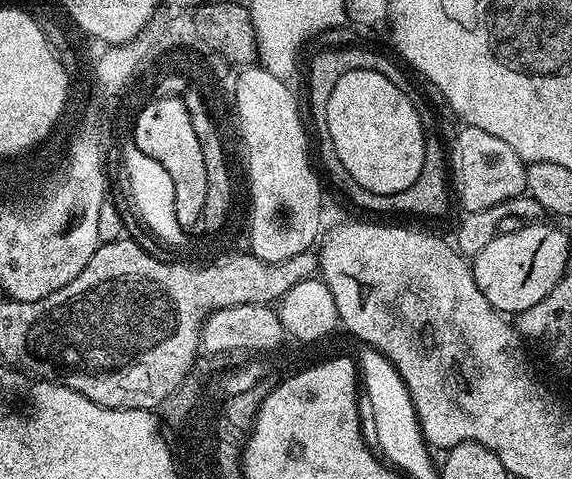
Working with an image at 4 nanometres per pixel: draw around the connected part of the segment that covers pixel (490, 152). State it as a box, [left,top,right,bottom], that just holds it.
[451,126,526,212]

